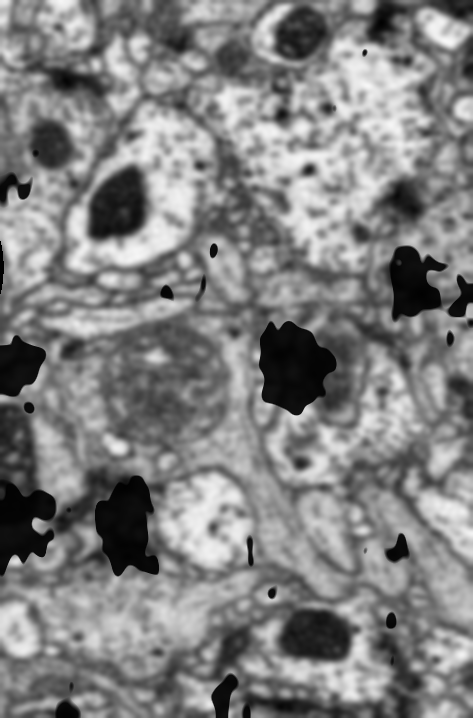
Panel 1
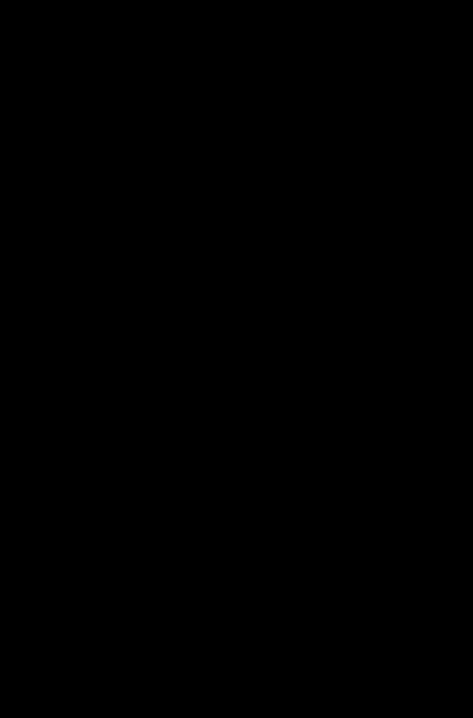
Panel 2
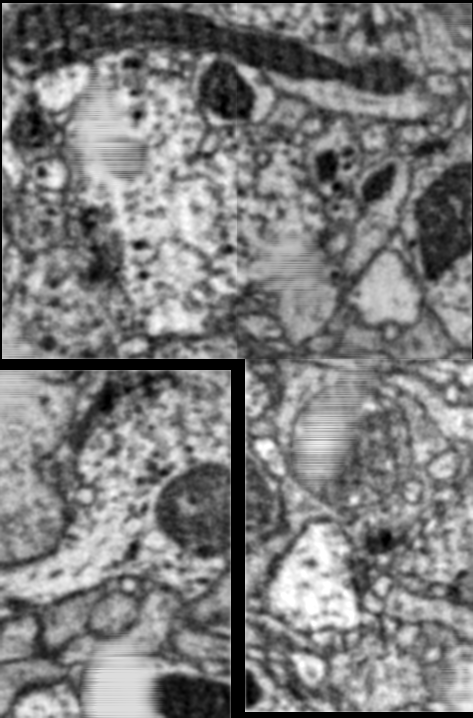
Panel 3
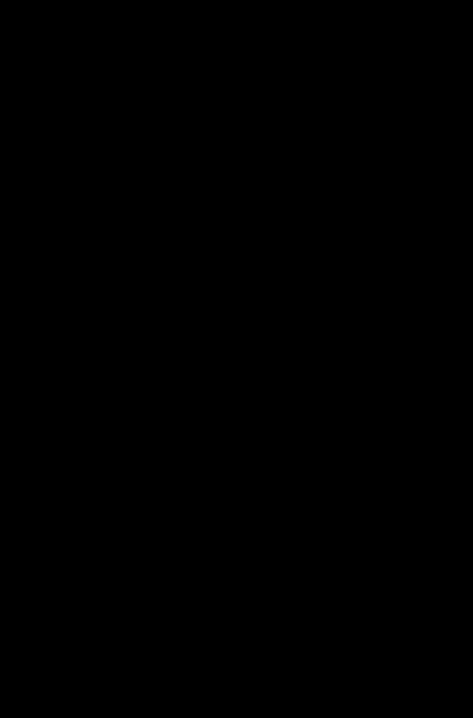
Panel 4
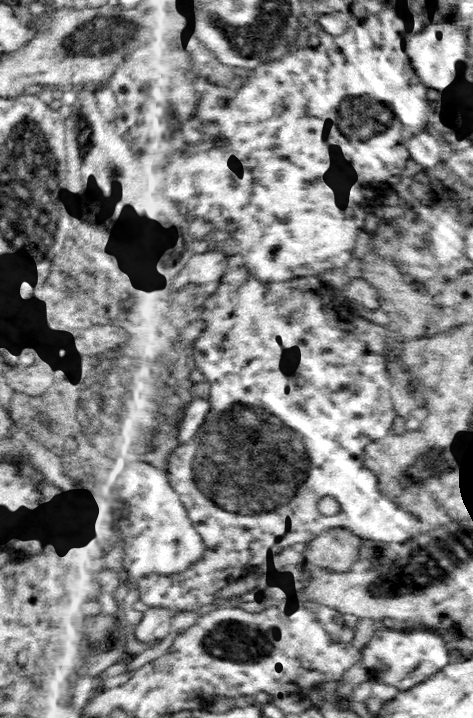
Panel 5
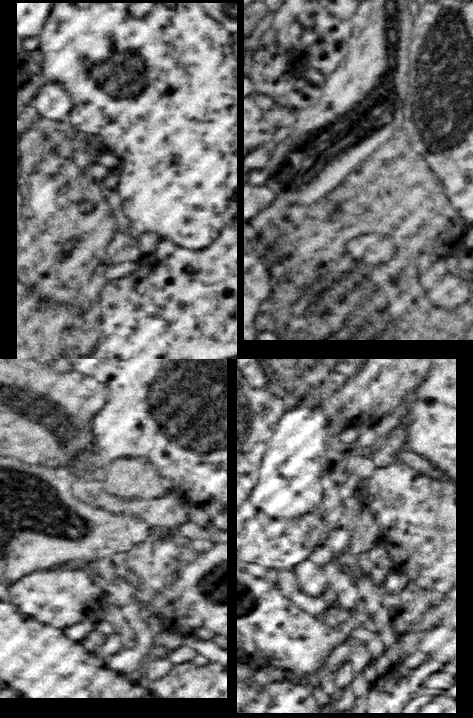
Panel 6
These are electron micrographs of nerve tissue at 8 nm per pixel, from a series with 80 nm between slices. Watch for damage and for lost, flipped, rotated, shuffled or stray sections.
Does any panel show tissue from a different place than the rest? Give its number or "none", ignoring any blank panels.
none

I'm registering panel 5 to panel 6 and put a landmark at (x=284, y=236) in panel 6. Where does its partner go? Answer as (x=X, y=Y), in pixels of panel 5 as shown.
(x=174, y=309)

